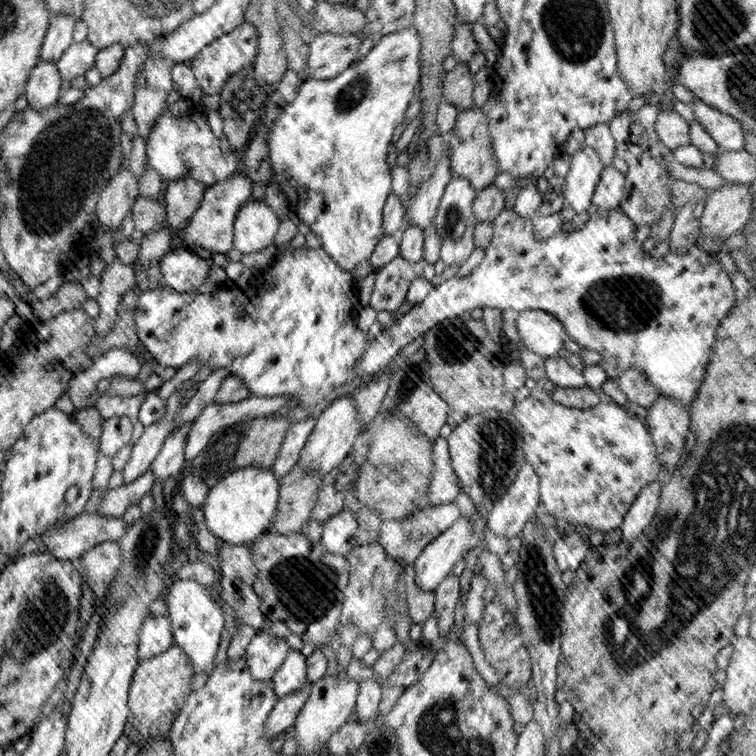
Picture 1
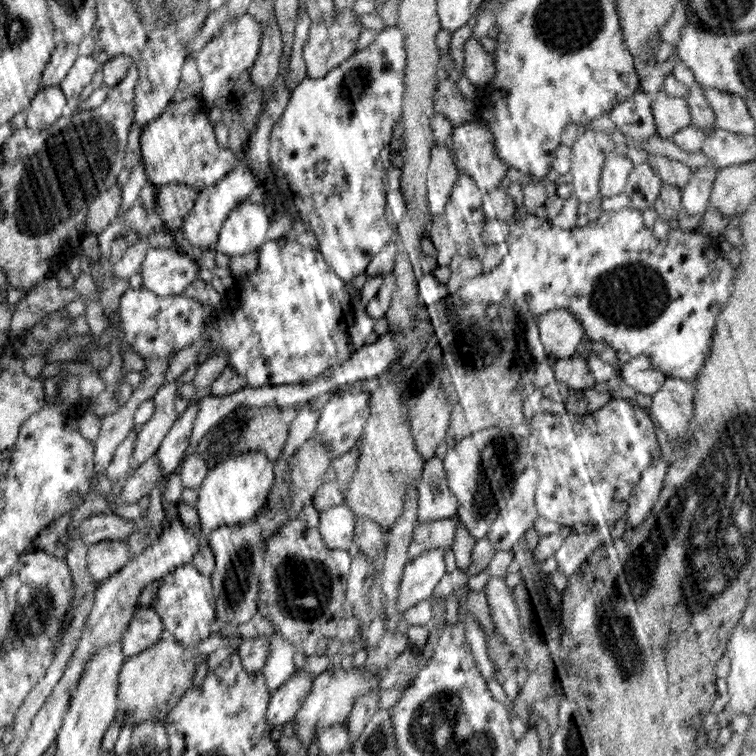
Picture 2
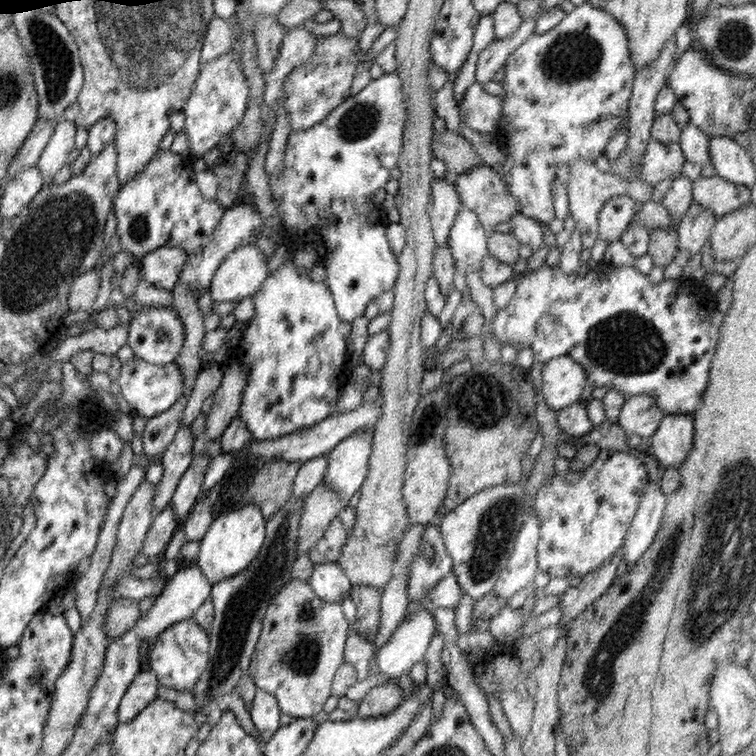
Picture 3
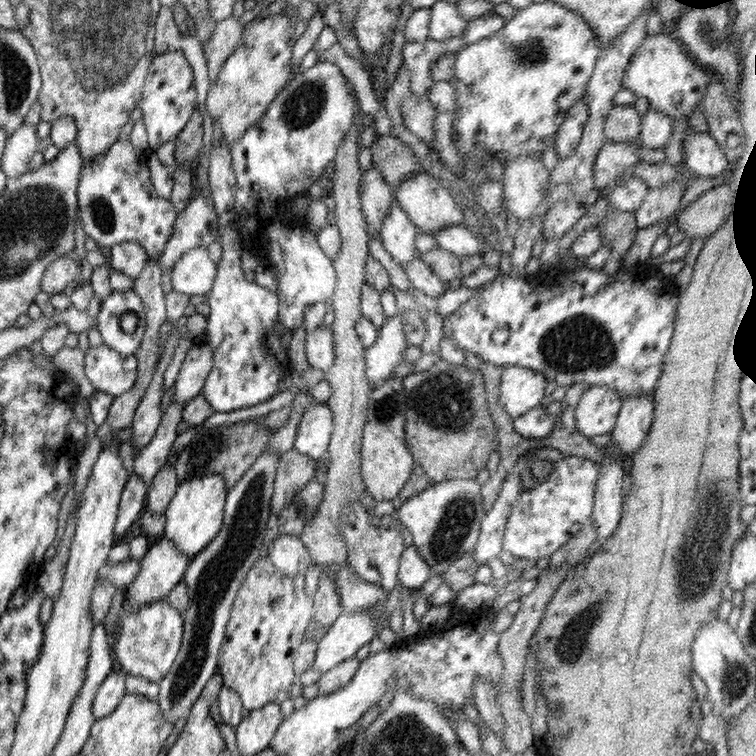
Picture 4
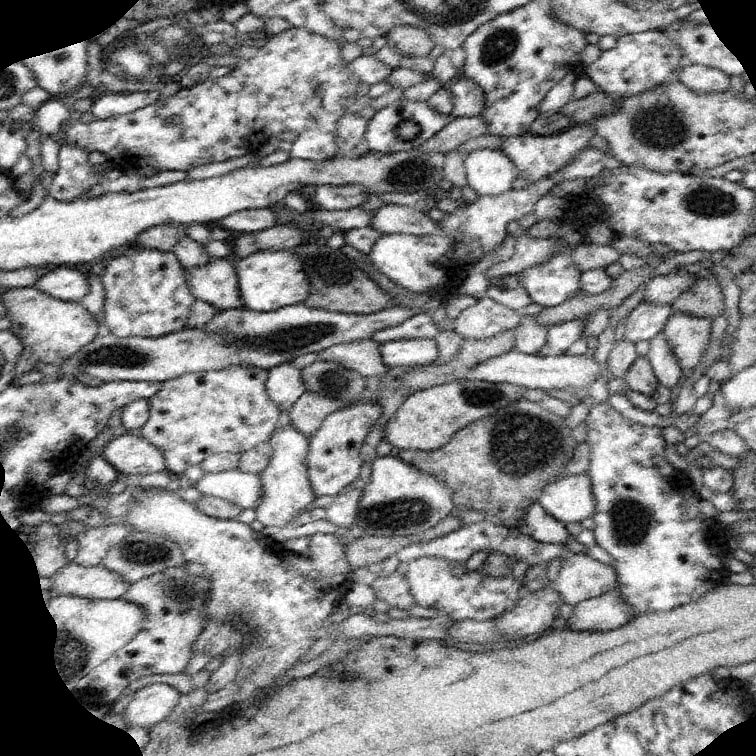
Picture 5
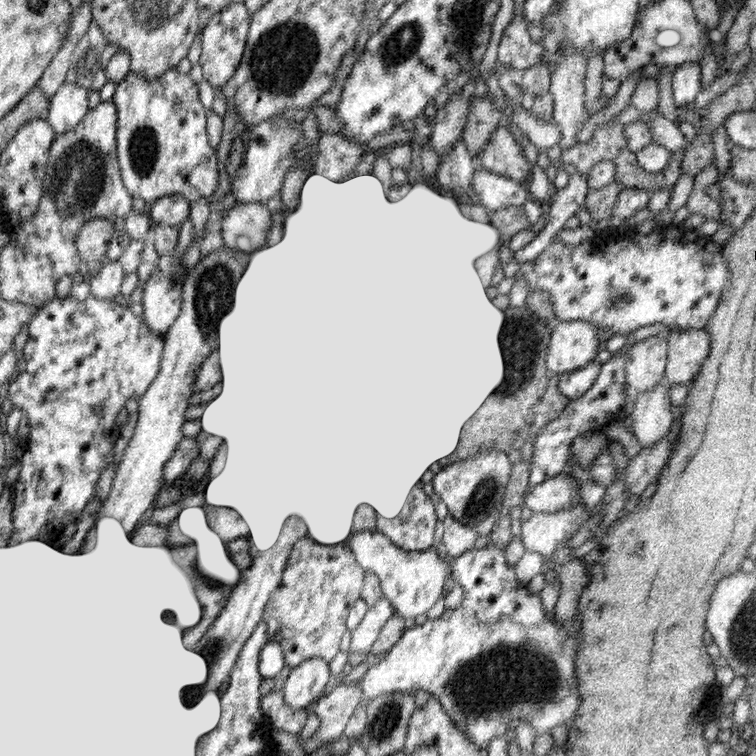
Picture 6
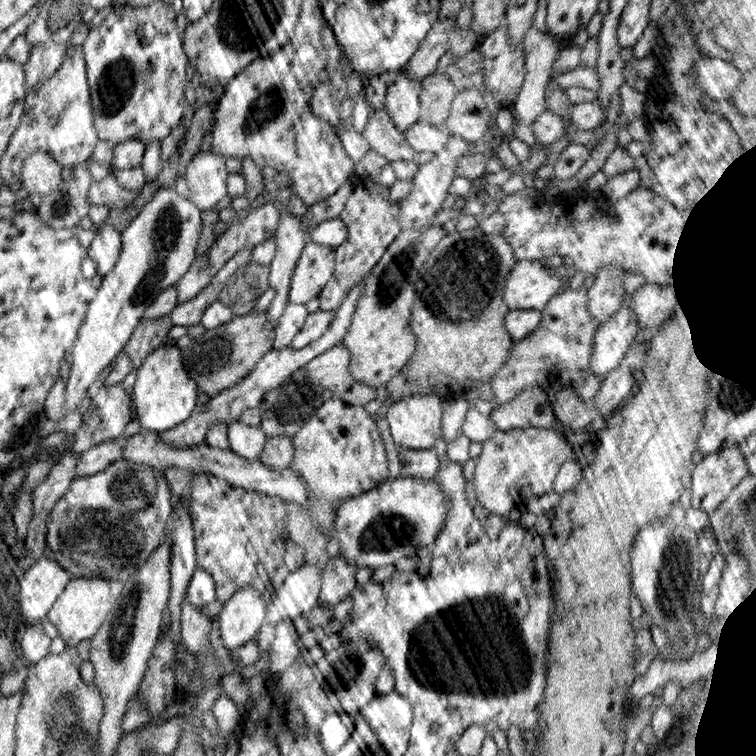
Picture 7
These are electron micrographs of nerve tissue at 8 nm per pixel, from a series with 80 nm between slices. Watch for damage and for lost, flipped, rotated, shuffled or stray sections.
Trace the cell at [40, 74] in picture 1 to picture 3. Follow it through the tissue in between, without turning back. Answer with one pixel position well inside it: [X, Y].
[18, 194]

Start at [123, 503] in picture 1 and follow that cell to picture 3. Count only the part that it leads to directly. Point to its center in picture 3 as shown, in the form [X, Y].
[164, 524]

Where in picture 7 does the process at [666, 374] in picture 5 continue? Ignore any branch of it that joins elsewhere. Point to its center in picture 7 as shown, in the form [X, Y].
[425, 138]

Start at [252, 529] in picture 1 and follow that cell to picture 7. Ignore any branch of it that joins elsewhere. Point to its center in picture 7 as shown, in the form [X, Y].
[165, 397]

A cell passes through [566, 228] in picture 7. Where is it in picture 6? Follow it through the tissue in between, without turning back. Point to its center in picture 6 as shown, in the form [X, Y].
[632, 282]

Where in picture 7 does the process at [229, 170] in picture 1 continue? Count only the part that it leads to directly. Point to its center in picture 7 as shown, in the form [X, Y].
[137, 66]

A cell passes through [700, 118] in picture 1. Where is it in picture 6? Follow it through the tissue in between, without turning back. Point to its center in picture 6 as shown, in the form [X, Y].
[750, 129]

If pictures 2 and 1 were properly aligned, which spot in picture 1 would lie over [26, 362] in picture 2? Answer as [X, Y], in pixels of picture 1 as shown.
[36, 363]

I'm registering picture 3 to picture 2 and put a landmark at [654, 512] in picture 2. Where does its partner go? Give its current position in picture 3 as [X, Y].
[650, 557]

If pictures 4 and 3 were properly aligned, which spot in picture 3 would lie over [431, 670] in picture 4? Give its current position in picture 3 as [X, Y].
[474, 703]

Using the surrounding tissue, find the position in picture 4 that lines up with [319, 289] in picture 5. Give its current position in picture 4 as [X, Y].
[223, 467]

